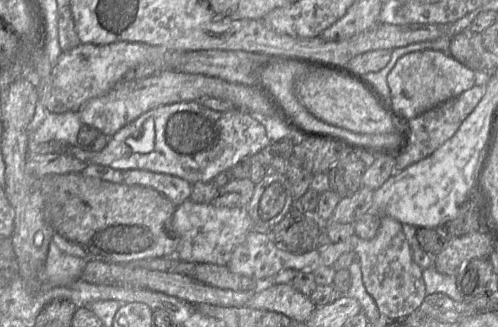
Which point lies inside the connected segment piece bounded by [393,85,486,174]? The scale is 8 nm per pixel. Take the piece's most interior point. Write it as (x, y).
(428, 131)

